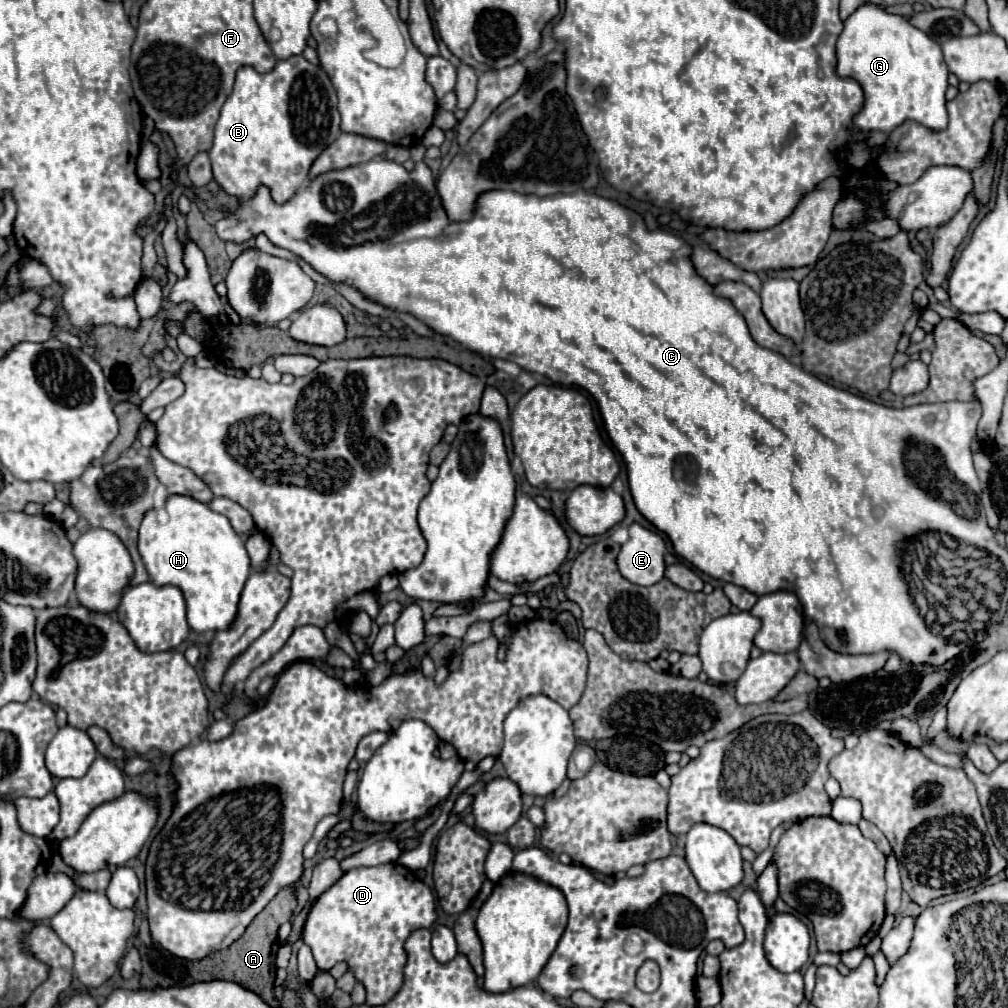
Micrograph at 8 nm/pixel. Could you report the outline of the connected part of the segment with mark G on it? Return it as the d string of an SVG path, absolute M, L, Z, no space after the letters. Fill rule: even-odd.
M874 3L860 5L846 21L844 31L836 43L838 53L838 75L852 77L862 85L864 105L860 113L854 115L852 123L858 131L884 131L890 133L904 121L916 121L930 131L942 131L948 125L946 113L946 89L948 89L948 67L942 59L940 45L920 29L916 29L906 17L886 13Z

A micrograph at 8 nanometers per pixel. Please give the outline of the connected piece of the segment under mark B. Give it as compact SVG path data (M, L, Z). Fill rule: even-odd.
M292 55L278 61L268 73L258 73L252 67L240 67L236 73L234 91L226 99L220 119L214 129L210 153L212 173L228 195L250 199L260 185L272 191L276 203L288 201L294 191L308 183L308 171L314 159L340 135L340 113L336 109L336 89L320 65L308 63L302 55Z

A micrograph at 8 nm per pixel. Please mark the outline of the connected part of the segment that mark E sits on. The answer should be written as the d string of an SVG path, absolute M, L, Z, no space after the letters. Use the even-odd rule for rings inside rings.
M630 525L630 539L618 553L620 573L636 585L654 585L664 577L664 539L638 525Z

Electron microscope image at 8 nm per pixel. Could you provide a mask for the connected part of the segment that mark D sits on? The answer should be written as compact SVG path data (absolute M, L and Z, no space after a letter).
M386 863L386 865L376 865L376 867L358 867L358 869L348 869L330 889L326 889L312 905L302 941L312 947L314 961L320 971L330 971L338 961L346 961L348 967L354 971L356 981L362 981L368 997L368 1005L382 1005L390 1001L400 985L402 985L402 967L406 963L406 951L404 951L404 941L414 929L420 927L432 927L436 921L436 903L434 895L424 881L406 869L400 863Z

